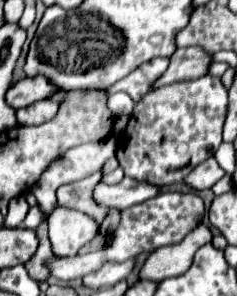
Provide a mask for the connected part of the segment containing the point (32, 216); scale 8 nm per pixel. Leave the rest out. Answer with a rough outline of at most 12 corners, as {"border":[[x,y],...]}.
{"border":[[37,206],[27,212],[21,226],[35,230],[43,220]]}

